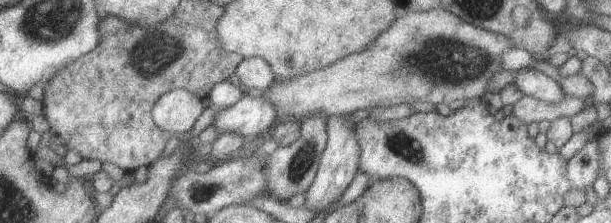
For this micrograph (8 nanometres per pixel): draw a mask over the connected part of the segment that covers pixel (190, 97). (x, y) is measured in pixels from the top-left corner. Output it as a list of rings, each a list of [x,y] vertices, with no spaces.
[[[176,89],[155,104],[154,116],[164,130],[186,138],[204,110],[205,99],[198,98],[188,89]]]

